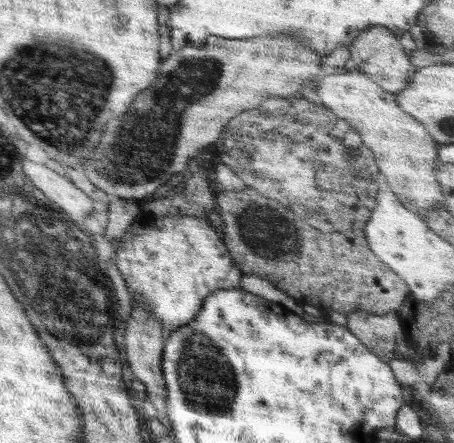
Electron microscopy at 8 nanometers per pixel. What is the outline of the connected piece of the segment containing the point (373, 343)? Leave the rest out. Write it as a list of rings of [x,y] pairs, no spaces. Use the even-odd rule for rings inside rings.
[[[360,310],[346,317],[346,328],[380,360],[388,363],[396,358],[412,358],[396,312],[378,316]]]

